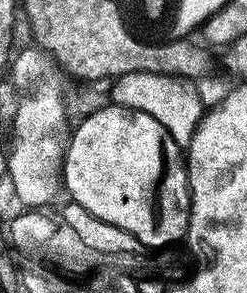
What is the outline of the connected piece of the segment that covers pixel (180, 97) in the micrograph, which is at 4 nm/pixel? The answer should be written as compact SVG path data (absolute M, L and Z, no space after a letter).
M131 72L119 76L110 86L112 88L109 100L112 105L125 107L127 110L145 112L147 115L153 116L173 136L174 142L180 148L190 145L205 113L205 105L203 106L194 87L196 85L190 79L149 72Z

